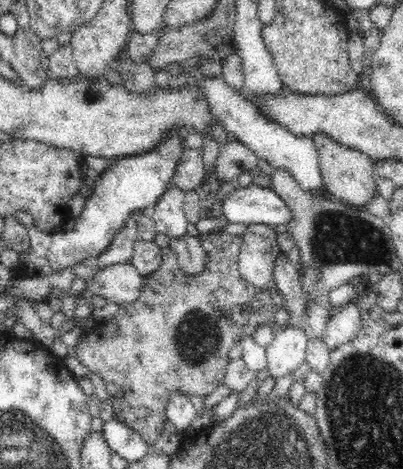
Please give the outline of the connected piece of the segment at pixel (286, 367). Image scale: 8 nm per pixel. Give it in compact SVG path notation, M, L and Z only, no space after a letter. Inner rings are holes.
M300 324L292 328L287 326L276 333L272 345L265 349L270 377L278 380L296 373L305 362L309 342Z

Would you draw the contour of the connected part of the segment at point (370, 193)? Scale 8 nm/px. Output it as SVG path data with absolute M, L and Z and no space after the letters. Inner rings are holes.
M315 134L312 140L318 150L323 188L327 197L350 206L364 208L364 204L368 204L376 196L376 186L378 186L374 177L375 164L372 163L372 159L354 148L336 143L326 137L326 134Z

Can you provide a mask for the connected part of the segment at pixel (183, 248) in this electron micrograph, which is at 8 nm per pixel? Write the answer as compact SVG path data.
M189 235L170 238L170 250L177 256L177 265L184 274L200 274L206 266L206 251L201 237Z

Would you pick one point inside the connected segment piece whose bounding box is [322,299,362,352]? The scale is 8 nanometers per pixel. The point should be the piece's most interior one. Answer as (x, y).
(344, 326)

